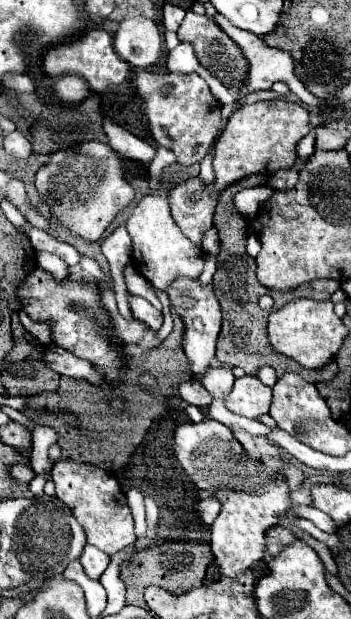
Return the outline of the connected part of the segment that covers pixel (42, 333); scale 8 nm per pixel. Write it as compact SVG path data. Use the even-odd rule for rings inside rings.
M19 310L19 318L21 318L21 324L25 326L25 330L29 330L39 342L51 344L51 322L35 322L23 310Z

